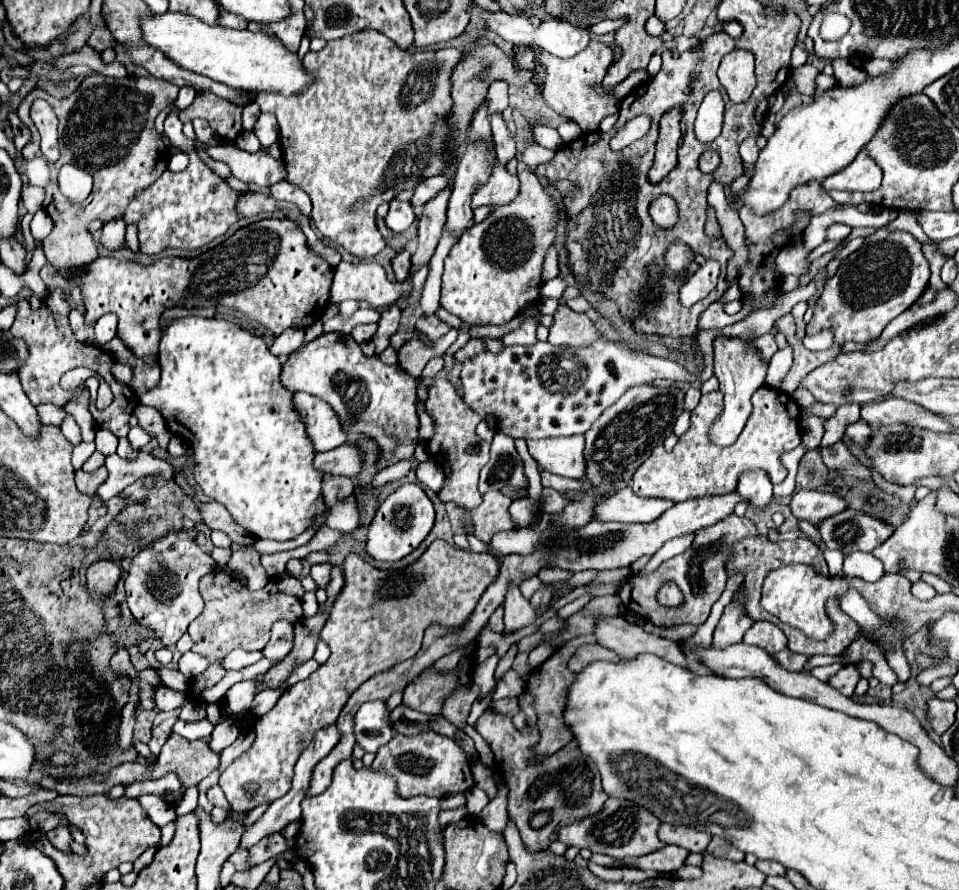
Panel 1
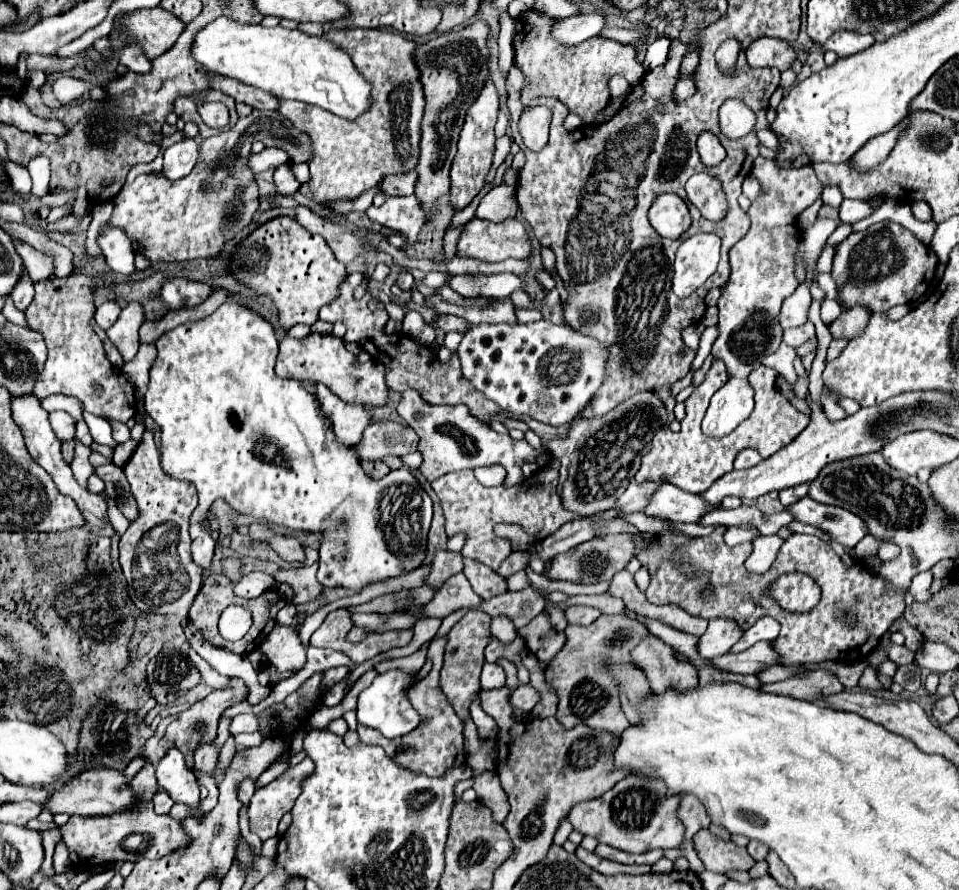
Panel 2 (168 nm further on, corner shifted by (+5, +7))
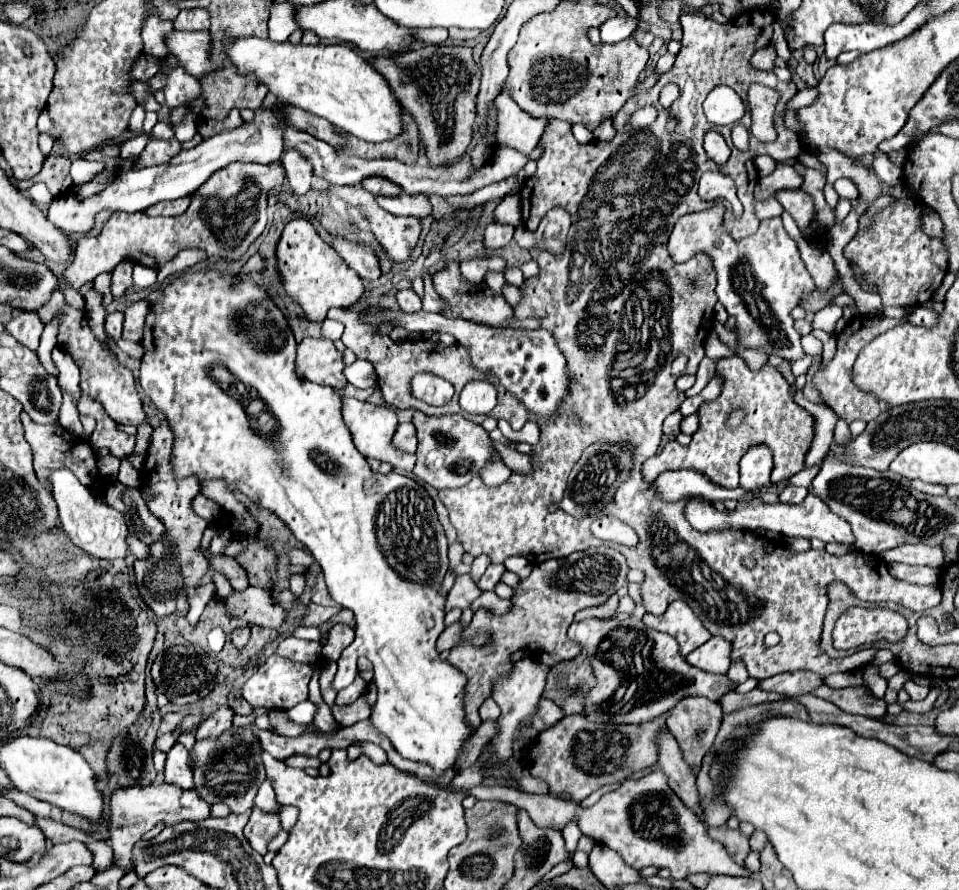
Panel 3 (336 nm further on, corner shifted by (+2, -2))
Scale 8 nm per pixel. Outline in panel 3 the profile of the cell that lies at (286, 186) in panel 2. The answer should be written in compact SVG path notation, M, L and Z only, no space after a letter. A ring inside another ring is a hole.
M286 150L282 156L286 178L290 182L290 188L294 194L306 194L312 186L312 164L298 152L298 150Z

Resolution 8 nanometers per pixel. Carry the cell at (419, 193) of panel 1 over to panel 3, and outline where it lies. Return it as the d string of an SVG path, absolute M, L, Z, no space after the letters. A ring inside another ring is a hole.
M372 176L372 178L364 178L364 182L360 182L364 190L368 190L370 194L374 196L396 196L400 194L400 186L396 186L394 182L388 182L386 178L380 178L380 176Z

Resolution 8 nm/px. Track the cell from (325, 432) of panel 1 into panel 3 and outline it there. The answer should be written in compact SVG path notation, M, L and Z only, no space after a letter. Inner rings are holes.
M342 398L344 408L344 422L348 424L354 444L356 448L366 456L366 458L376 458L382 462L390 462L396 470L400 472L410 472L416 464L416 454L408 454L402 450L396 450L392 446L392 434L396 432L398 426L398 416L390 406L378 406L378 404L370 404L370 402L360 402L356 398Z

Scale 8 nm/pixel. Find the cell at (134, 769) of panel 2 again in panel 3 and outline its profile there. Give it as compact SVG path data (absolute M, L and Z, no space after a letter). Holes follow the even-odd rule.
M173 732L166 733L162 736L157 737L153 747L153 751L161 751L167 753L170 748L175 744L176 738Z

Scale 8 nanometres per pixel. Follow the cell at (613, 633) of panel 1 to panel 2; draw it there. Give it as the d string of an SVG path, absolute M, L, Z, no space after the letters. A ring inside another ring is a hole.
M647 635L643 643L639 643L633 653L631 661L643 669L647 681L655 693L665 691L667 687L675 689L693 689L697 687L697 671L691 663L677 657L677 651L665 645L659 637Z

